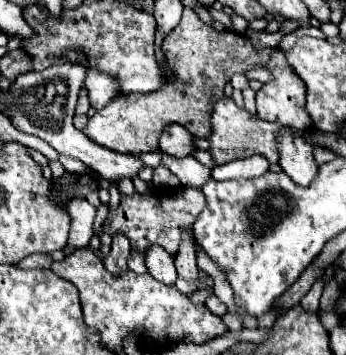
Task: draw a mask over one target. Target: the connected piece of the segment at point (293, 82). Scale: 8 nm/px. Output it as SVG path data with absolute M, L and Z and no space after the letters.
M274 50L272 52L268 70L276 78L270 84L264 84L256 92L256 110L258 110L258 116L262 120L276 122L280 126L288 126L288 128L296 128L296 130L308 130L308 128L312 128L312 120L306 114L306 90L304 90L304 82L298 78L298 74L294 74L294 70L286 62L286 56L284 56L282 50Z

